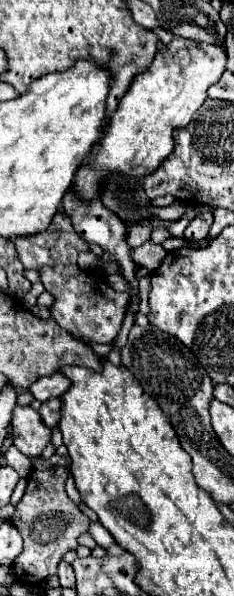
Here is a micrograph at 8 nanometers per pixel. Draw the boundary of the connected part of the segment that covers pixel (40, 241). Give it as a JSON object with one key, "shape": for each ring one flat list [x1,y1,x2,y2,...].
{"shape":[[58,212,52,220,52,226,48,226,44,234,16,238,16,250,26,270,38,270,40,266,76,264,78,254,88,252,88,242,78,236,70,218]]}

